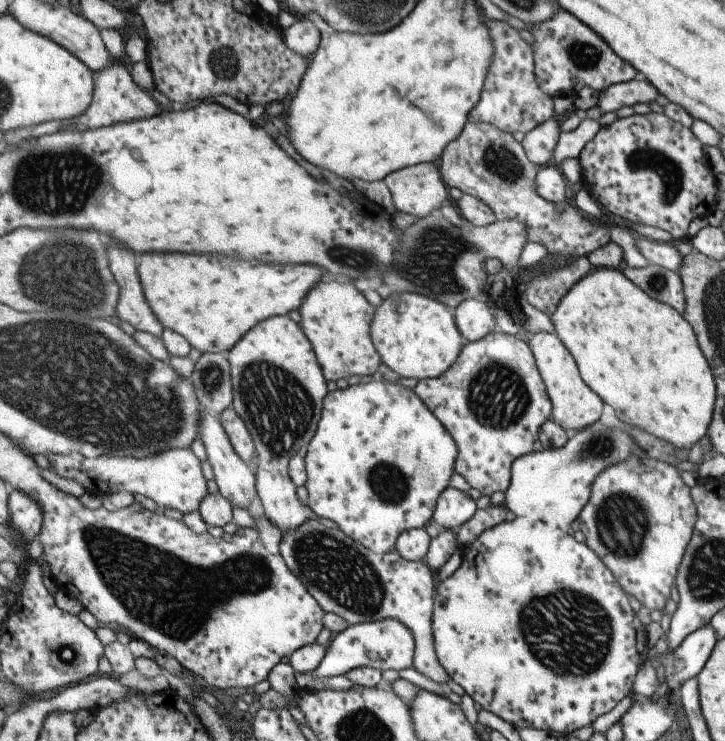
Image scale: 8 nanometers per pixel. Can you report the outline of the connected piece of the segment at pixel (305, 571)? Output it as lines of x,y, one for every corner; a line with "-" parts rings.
307,519
299,527
285,531
280,538
278,551
286,567
299,579
307,592
318,602
324,612
333,613
347,621
349,626
359,623
372,623
383,619
395,619
406,626
414,640
412,668
444,687
450,676
437,660
431,624
434,599
435,573
423,560
406,561
395,550
376,555
362,544
343,534
337,527
327,522

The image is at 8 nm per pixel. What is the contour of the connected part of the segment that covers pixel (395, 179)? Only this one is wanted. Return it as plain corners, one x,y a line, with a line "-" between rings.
419,163
386,174
382,181
389,189
395,212
412,214
422,219
449,201
448,188
443,184
433,163

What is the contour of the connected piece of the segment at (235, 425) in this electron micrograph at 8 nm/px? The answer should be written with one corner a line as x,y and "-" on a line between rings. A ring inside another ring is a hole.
225,409
219,416
219,421
235,454
243,461
253,456
254,444
247,428
239,415
233,409

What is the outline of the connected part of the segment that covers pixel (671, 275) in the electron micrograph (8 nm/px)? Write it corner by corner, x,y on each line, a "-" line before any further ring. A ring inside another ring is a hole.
648,263
642,268
625,267
625,278
640,288
648,297
660,303
668,304
680,315
684,311
682,282
675,271

